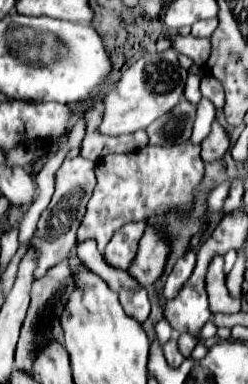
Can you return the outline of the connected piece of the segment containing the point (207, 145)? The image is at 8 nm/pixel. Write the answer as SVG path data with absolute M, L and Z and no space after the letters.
M213 121L211 125L211 133L203 139L201 143L201 159L205 163L211 163L211 161L219 161L223 159L223 155L229 151L231 143L229 143L229 135L227 131L219 125L219 121Z

